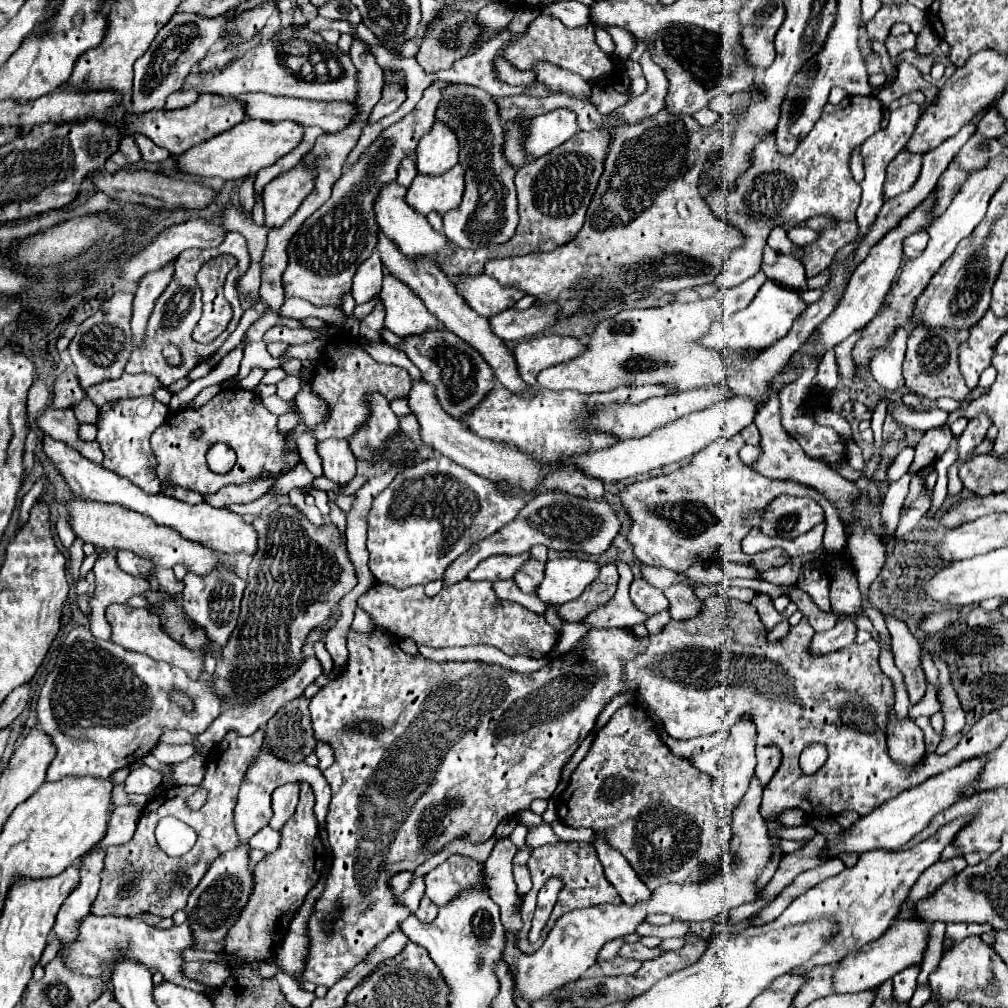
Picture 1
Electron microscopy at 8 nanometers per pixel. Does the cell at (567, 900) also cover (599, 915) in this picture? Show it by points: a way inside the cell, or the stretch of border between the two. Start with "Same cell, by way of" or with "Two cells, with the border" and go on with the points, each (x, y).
Two cells, with the border (518, 948), (527, 955), (537, 952), (548, 937), (550, 930), (554, 927), (556, 920), (568, 912), (604, 904), (620, 905), (622, 903)

